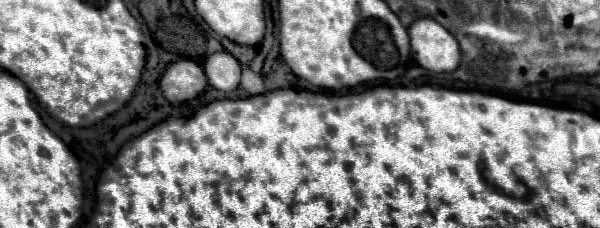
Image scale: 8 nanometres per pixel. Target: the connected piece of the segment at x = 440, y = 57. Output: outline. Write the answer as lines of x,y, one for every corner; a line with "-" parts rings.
424,17
408,27
412,57
428,71
452,73
460,65
458,41
434,19

